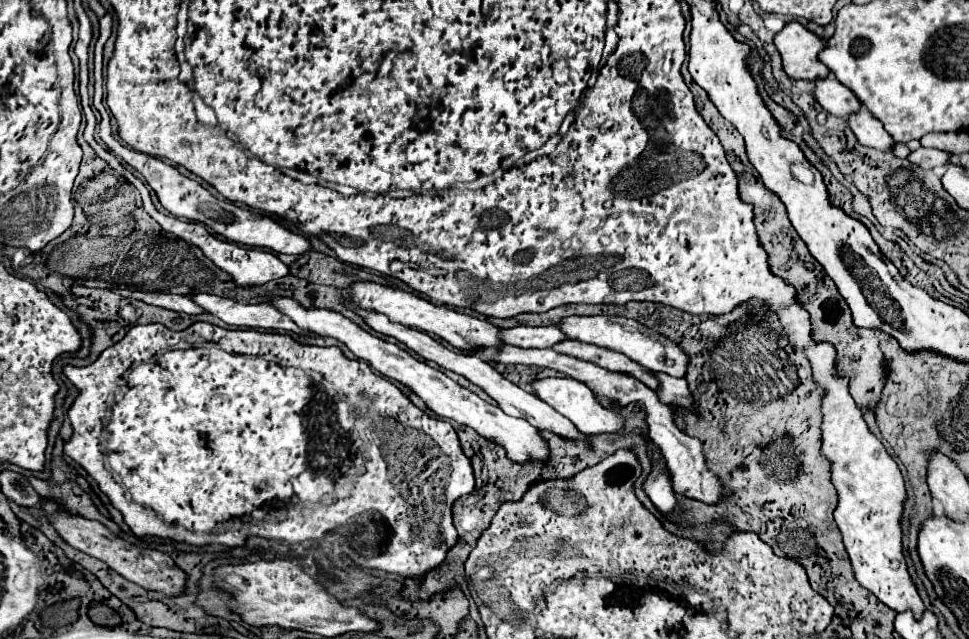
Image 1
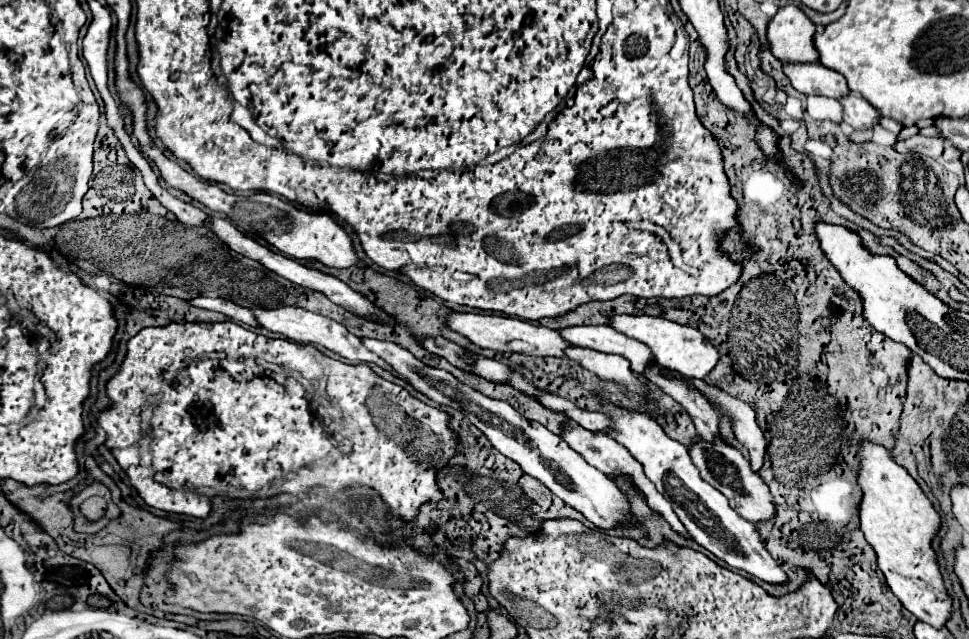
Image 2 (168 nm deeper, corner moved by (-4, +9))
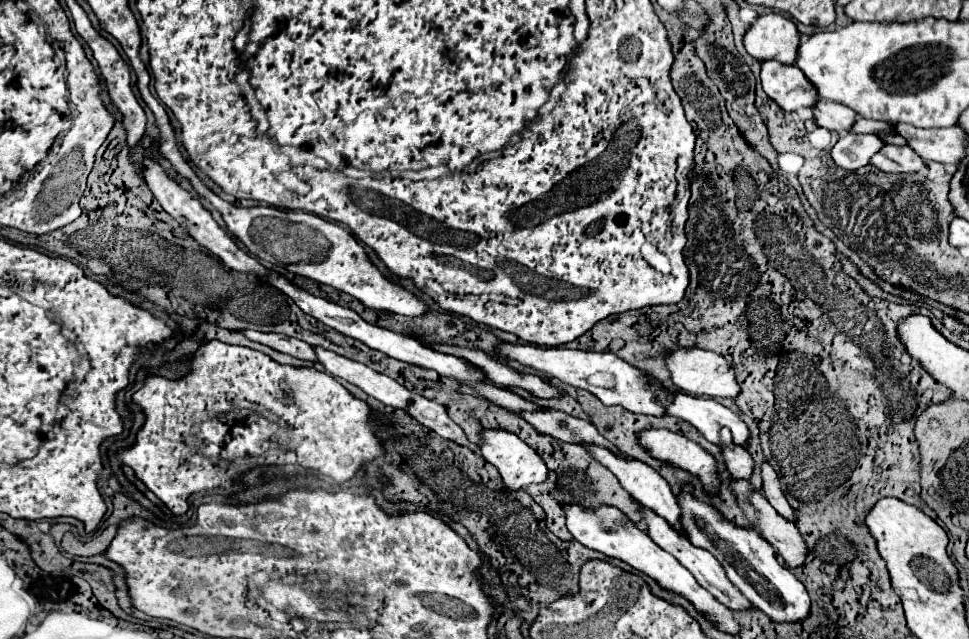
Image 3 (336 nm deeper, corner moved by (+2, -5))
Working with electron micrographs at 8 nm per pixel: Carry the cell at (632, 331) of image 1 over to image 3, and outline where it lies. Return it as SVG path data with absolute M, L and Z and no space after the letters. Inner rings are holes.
M676 348L666 352L664 356L666 370L670 372L670 380L676 388L684 390L686 394L694 396L728 396L734 398L738 394L738 382L734 378L734 370L728 366L728 362L708 350L702 348Z

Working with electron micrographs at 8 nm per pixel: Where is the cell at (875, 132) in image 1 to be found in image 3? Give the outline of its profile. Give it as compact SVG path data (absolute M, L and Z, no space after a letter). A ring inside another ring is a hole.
M820 100L814 108L814 118L818 126L824 126L828 130L834 130L838 134L850 132L854 122L856 122L856 112L850 110L848 106L842 106L838 102L830 102L830 100Z

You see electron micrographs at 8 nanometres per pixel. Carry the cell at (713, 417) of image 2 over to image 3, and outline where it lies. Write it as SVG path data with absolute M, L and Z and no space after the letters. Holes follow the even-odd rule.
M726 428L720 430L720 444L718 444L724 464L728 468L728 472L732 474L732 478L750 478L752 474L752 458L746 452L746 448L738 446L732 442L732 436Z

